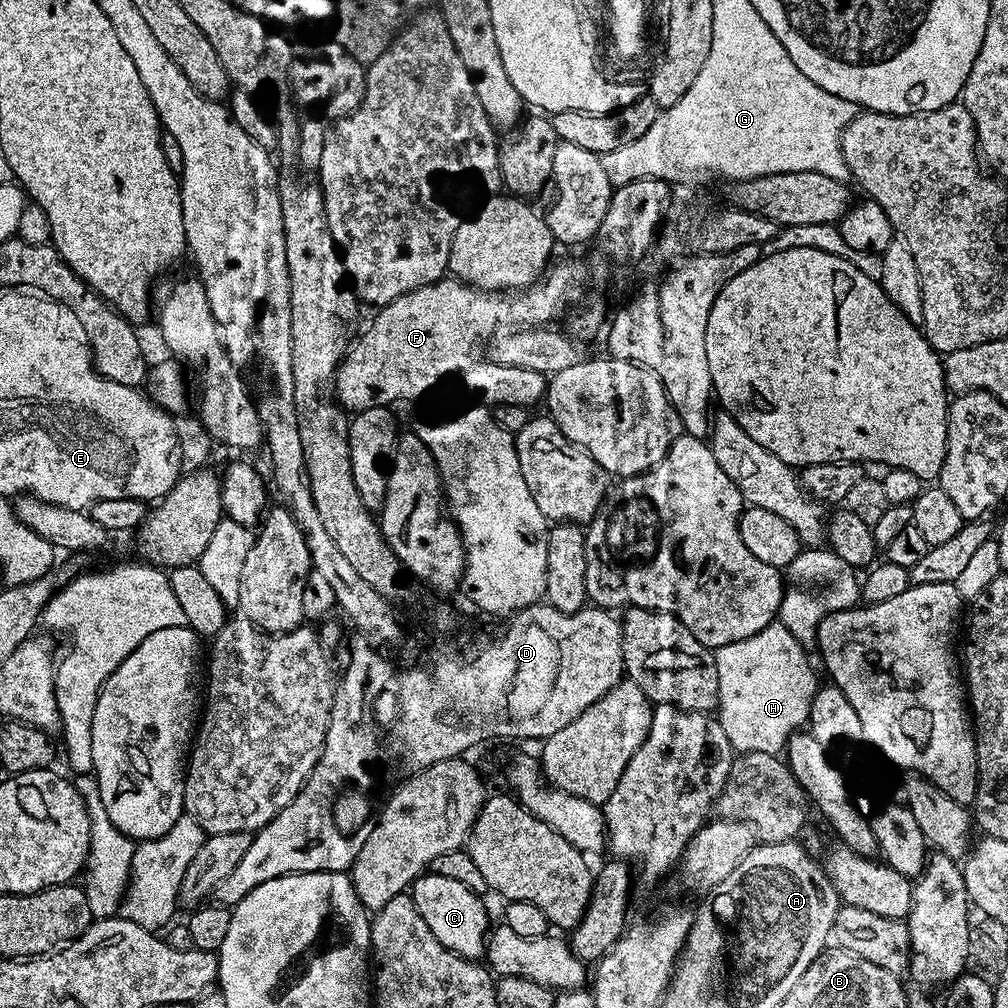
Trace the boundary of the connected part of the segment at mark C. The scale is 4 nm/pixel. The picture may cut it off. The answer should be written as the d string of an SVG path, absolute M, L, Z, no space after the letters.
M435 874L419 876L412 883L410 895L414 906L418 906L418 914L430 926L434 938L442 942L452 952L457 952L467 960L479 961L485 955L490 935L488 912L477 893L472 892L462 882L454 882L454 878L442 878Z

